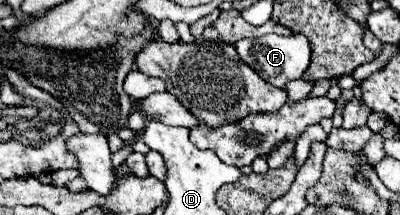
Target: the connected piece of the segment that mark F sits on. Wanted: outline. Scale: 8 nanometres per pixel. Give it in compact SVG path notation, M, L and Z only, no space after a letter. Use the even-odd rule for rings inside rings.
M262 35L256 39L240 39L236 43L236 49L238 55L246 61L246 65L250 65L264 81L274 87L284 87L288 81L300 79L310 65L310 43L304 35Z

